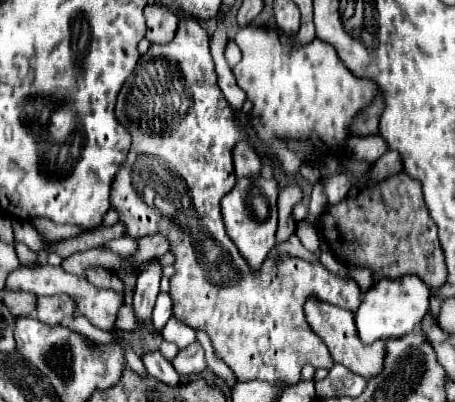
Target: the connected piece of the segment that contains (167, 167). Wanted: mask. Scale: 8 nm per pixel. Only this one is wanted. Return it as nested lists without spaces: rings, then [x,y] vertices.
[[[181,16],[175,38],[169,44],[149,46],[117,96],[115,116],[127,128],[133,142],[121,172],[117,172],[111,206],[119,214],[119,224],[125,226],[125,236],[143,238],[163,234],[169,240],[169,250],[175,256],[175,276],[169,280],[173,316],[205,332],[211,338],[215,356],[233,370],[237,380],[263,380],[287,386],[301,380],[301,368],[305,364],[329,370],[333,360],[327,346],[306,321],[305,302],[313,294],[319,300],[329,300],[355,312],[357,304],[361,304],[361,290],[355,280],[337,278],[321,262],[311,264],[291,256],[285,256],[281,262],[267,258],[265,266],[253,272],[229,240],[221,224],[219,202],[237,182],[233,146],[245,140],[249,130],[217,86],[217,74],[209,54],[209,34],[197,20]]]

